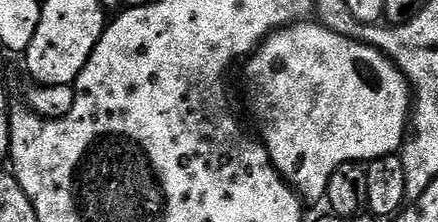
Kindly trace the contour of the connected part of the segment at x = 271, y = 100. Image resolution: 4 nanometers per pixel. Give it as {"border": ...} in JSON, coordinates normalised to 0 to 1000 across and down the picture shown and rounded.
{"border":[[[689,95],[655,122],[639,140],[626,140],[612,158],[603,194],[568,252],[559,302],[559,356],[568,369],[568,482],[578,495],[578,518],[587,532],[587,572],[591,622],[605,649],[610,689],[628,743],[628,761],[683,865],[689,901],[742,896],[742,856],[747,815],[756,815],[756,779],[785,734],[840,739],[847,716],[884,707],[886,698],[909,694],[918,676],[920,649],[929,626],[929,577],[938,554],[938,396],[934,360],[927,356],[913,311],[879,252],[877,225],[868,207],[852,212],[849,189],[822,194],[808,176],[783,167],[765,149],[756,126],[735,113],[731,99]]]}

